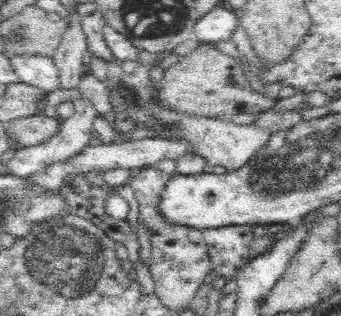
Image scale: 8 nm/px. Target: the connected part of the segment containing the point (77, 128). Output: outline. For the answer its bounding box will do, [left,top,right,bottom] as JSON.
[5,96,100,179]

